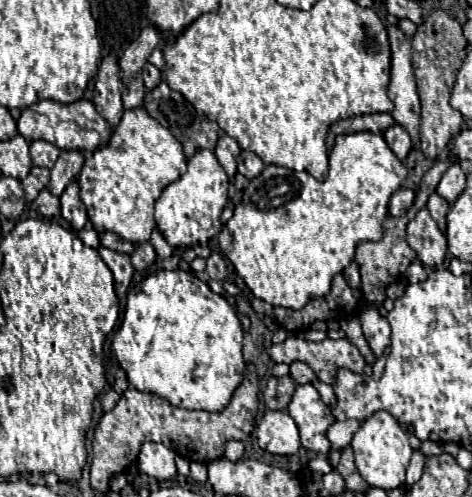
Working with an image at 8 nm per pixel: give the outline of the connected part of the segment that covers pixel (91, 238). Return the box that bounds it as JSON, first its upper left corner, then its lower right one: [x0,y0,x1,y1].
[77,229,100,248]

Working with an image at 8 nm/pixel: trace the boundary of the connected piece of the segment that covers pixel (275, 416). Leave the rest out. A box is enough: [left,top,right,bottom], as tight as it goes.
[256,411,300,455]

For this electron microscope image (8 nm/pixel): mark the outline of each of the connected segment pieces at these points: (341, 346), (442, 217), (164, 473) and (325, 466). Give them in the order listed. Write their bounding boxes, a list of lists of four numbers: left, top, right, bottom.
[[268,335,364,383],[428,191,448,233],[138,443,177,479],[308,457,332,475]]

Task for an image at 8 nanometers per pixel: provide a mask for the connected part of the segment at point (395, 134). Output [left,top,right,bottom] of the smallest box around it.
[384,125,412,161]

